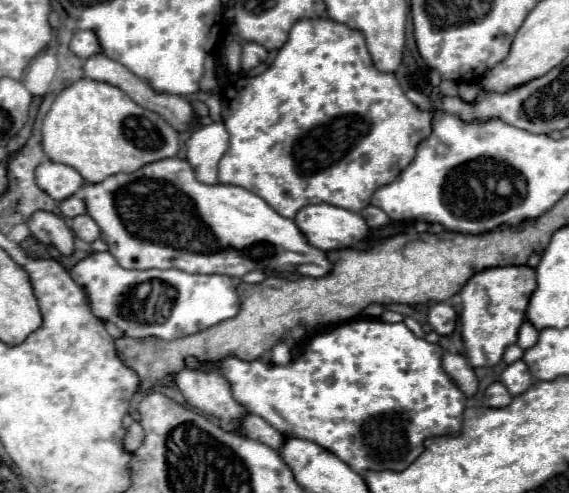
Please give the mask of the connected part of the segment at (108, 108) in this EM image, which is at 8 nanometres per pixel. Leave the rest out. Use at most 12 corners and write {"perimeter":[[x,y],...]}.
{"perimeter":[[81,78],[41,126],[49,160],[95,184],[175,156],[179,134]]}

